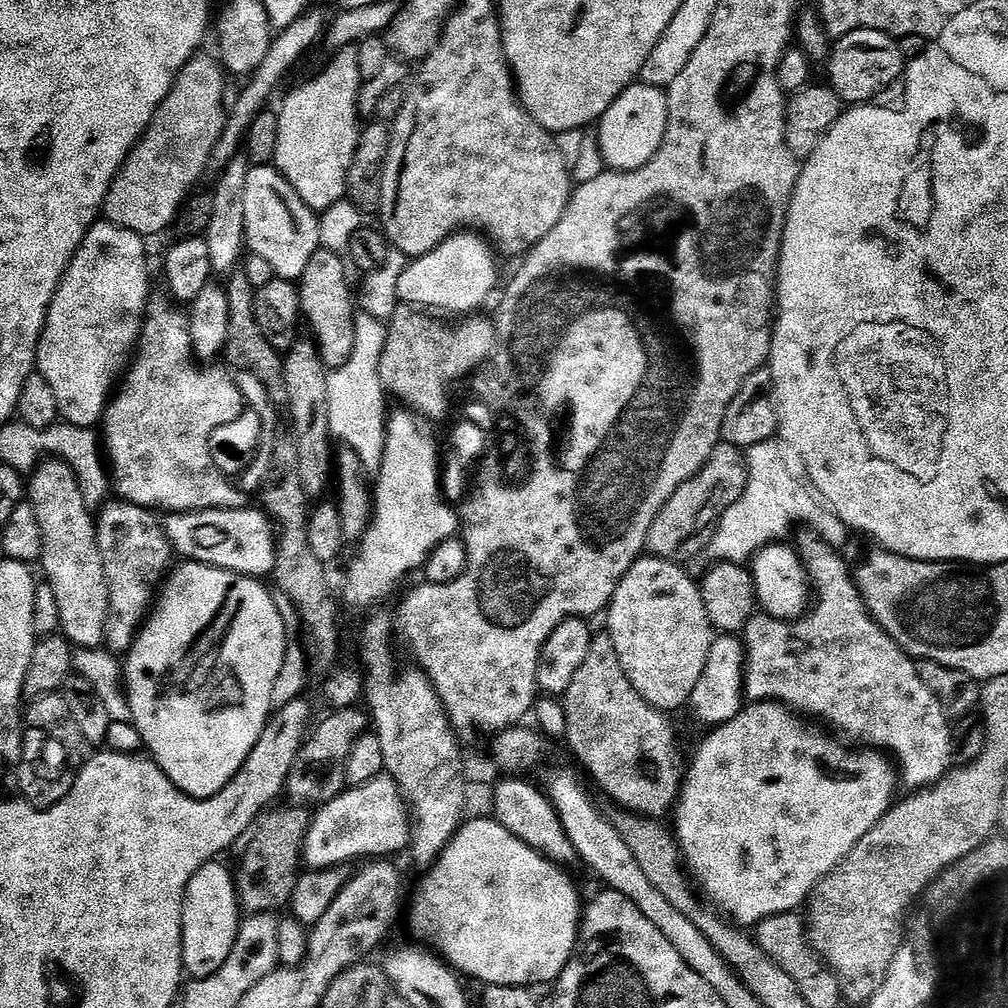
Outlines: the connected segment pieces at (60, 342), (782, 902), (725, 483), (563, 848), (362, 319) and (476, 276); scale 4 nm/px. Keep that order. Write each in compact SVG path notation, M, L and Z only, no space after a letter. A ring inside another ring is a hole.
M93 224L92 229L85 234L80 248L72 258L72 265L64 273L64 278L48 306L38 337L40 345L35 345L34 348L34 368L50 384L57 399L59 415L69 424L95 429L103 421L110 397L137 351L150 303L148 252L144 249L144 244L145 237L119 228L116 224Z
M775 702L749 703L741 709L736 717L720 727L713 727L707 733L709 736L701 742L696 757L693 760L691 757L686 768L684 782L680 786L680 798L674 809L674 817L676 816L674 835L680 845L683 859L690 869L695 883L702 889L703 895L721 909L723 915L731 923L737 926L749 926L748 924L757 926L774 915L796 912L811 897L816 885L825 880L848 857L850 850L854 850L854 846L858 846L858 842L862 842L862 838L866 838L869 830L887 814L897 799L898 772L891 759L885 758L876 750L853 750L847 743L837 739L835 735L829 734L827 731L819 732L816 728L807 728L803 723L807 724L797 713L790 708L785 708L783 704Z
M720 443L699 474L690 478L690 482L678 486L674 498L666 502L666 506L654 520L654 526L650 528L647 551L660 560L669 560L670 563L681 566L687 565L687 560L694 559L699 552L701 555L707 549L708 543L714 538L716 528L720 525L720 519L724 517L726 510L730 510L730 506L734 506L734 502L738 502L738 498L742 498L747 485L748 461L745 453L732 444Z
M504 778L499 785L495 785L494 818L520 841L526 842L545 859L558 866L569 866L577 863L578 855L562 826L560 815L548 799L543 789L538 790L534 785L524 781L524 778Z
M359 313L355 324L355 344L350 358L342 365L333 369L328 377L328 400L329 400L329 426L333 439L342 440L349 449L359 456L363 469L371 474L379 473L381 461L384 460L384 442L387 437L386 398L387 391L381 382L380 364L381 356L388 341L387 325L370 314Z
M461 230L442 241L430 254L413 259L408 264L409 268L399 273L399 291L404 294L416 292L415 303L425 304L420 305L425 309L445 308L448 312L464 312L460 314L479 313L500 280L495 255L493 245L483 235Z

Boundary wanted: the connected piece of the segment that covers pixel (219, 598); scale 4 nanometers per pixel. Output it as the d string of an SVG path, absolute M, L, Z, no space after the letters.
M193 562L181 564L181 568L176 573L173 571L167 577L162 588L162 595L159 597L154 611L150 618L145 619L140 631L136 633L136 640L133 642L131 650L127 652L126 659L122 664L123 683L126 685L130 709L133 710L132 724L134 728L140 731L145 746L152 751L149 752L151 759L155 760L156 765L172 779L174 786L178 786L184 793L196 800L208 800L211 796L216 796L221 792L238 775L240 768L246 762L246 758L254 750L258 738L264 733L264 728L268 725L274 708L272 695L274 694L276 676L281 670L288 646L286 642L282 642L282 636L278 632L284 624L282 614L273 596L264 586L265 583L259 579L245 578L238 573L213 568L206 564Z

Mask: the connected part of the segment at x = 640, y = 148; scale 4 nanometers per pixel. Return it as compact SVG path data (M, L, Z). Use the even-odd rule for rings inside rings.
M633 82L598 121L598 143L600 152L604 155L605 165L618 172L633 172L646 166L646 162L650 162L650 158L658 154L667 125L667 91L643 82Z

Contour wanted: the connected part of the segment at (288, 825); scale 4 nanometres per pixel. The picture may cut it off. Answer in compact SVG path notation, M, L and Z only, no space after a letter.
M304 806L273 809L257 821L253 838L236 872L237 893L241 907L250 914L272 914L291 903L294 890L302 873L303 853L307 832L312 819Z

